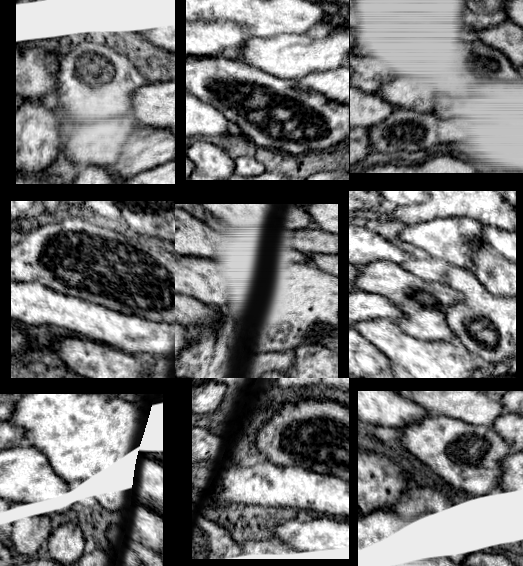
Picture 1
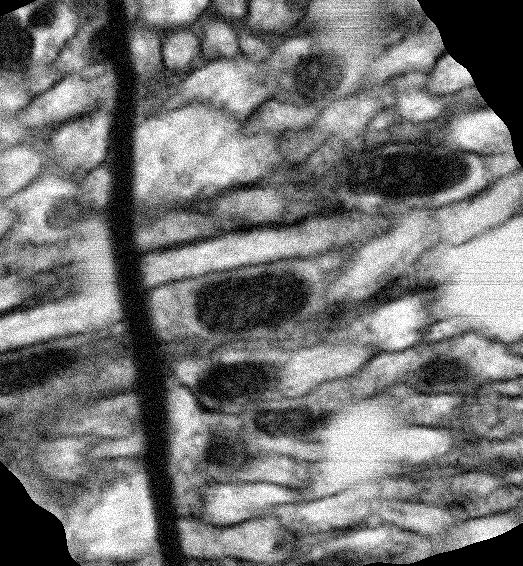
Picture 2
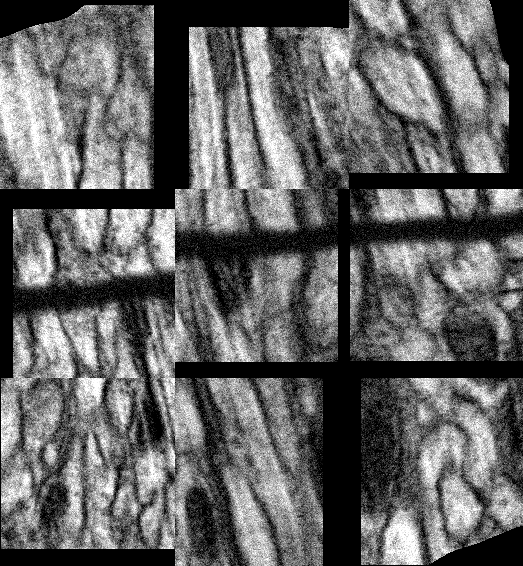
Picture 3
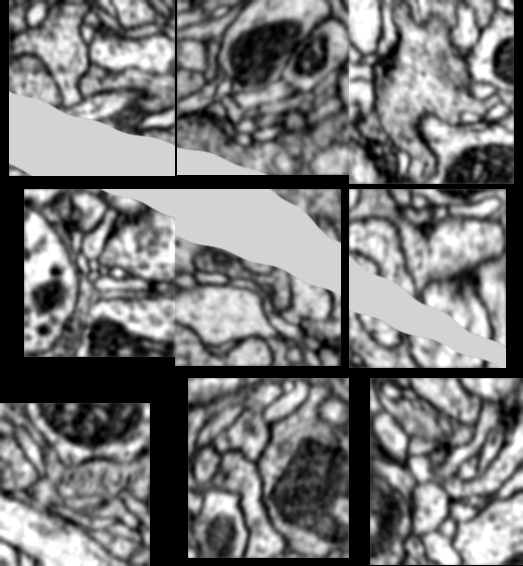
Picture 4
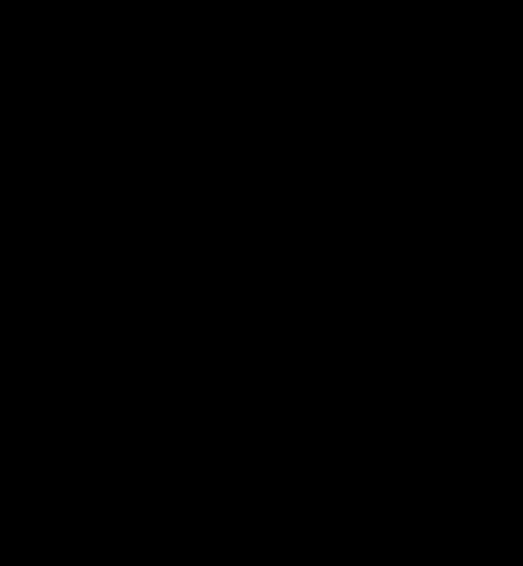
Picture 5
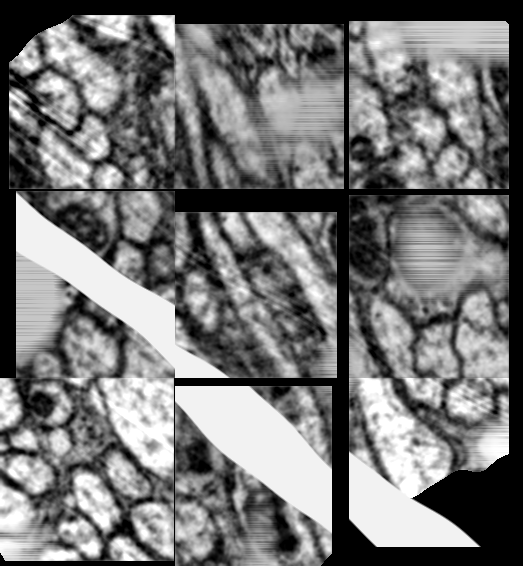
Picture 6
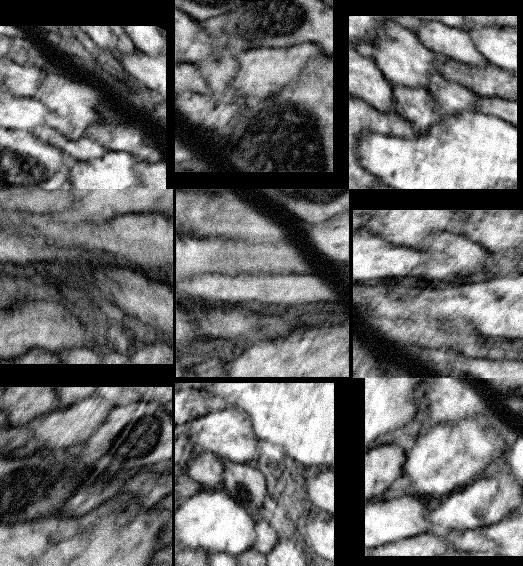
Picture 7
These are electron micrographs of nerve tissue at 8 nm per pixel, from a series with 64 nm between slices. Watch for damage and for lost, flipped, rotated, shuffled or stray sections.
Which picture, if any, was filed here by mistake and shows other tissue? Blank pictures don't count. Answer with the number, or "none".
4

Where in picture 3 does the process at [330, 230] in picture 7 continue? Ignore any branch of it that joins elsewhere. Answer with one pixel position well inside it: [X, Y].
[167, 243]

